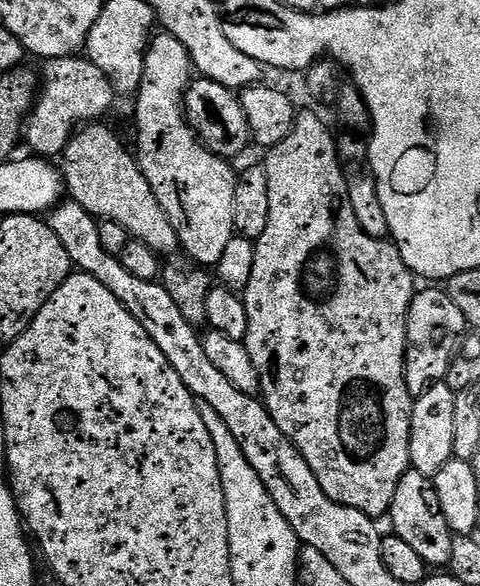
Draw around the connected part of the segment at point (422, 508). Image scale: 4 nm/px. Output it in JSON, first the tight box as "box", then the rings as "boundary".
{"box":[388,469,456,567],"boundary":[[[412,469],[407,470],[396,484],[396,496],[392,496],[388,521],[389,529],[400,536],[400,540],[405,540],[426,561],[427,567],[449,567],[456,535],[448,528],[448,520],[444,520],[444,508],[440,508],[434,479]]]}

